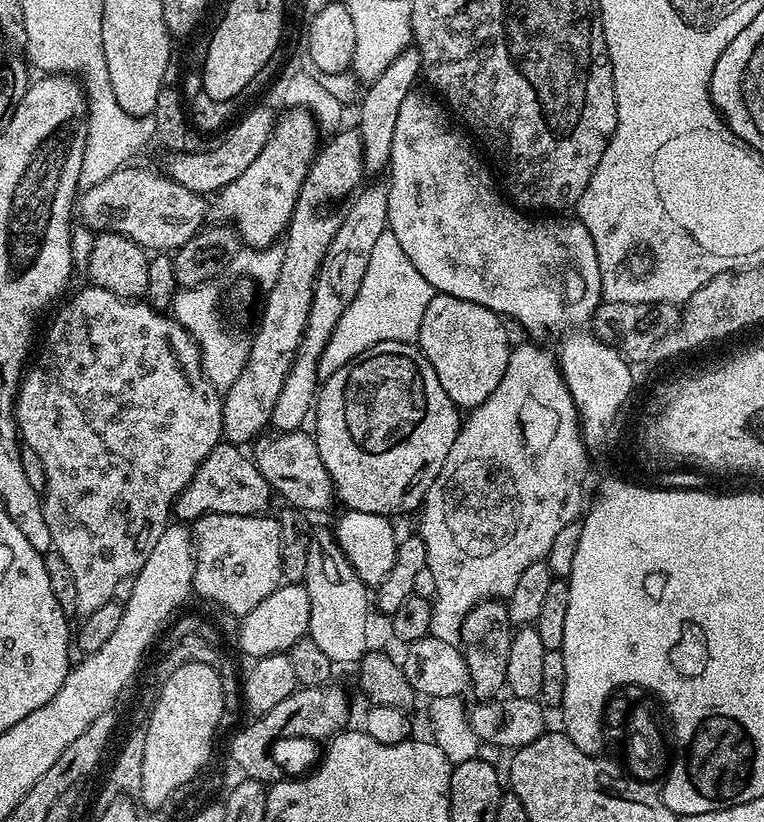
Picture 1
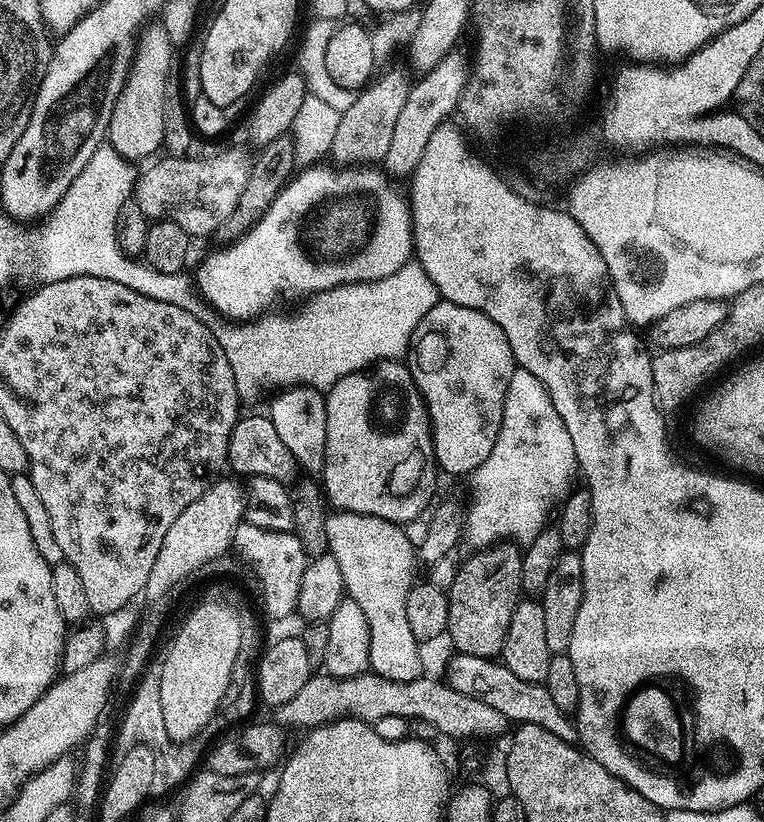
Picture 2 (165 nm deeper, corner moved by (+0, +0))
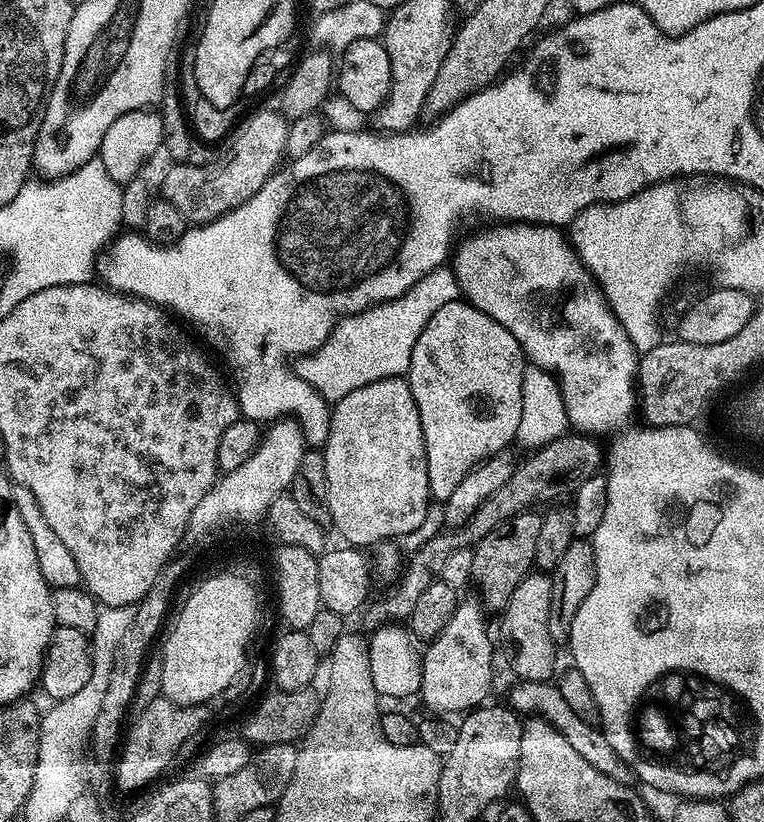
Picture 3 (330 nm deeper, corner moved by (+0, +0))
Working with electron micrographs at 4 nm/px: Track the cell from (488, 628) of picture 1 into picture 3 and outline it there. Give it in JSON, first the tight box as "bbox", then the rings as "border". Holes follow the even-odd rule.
{"bbox":[472,510,542,609],"border":[[[529,510],[514,514],[508,520],[503,520],[486,538],[476,540],[472,553],[474,554],[474,570],[472,578],[476,586],[480,586],[483,601],[489,609],[503,609],[504,603],[514,594],[514,586],[529,572],[533,571],[538,550],[538,534],[542,531],[542,515],[539,511]]]}

